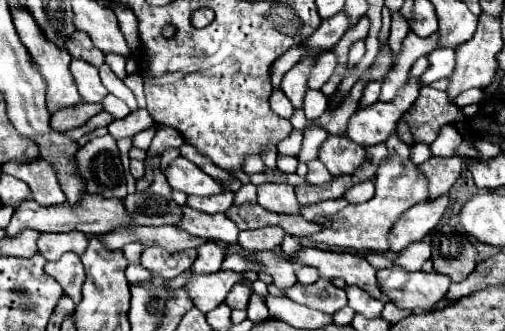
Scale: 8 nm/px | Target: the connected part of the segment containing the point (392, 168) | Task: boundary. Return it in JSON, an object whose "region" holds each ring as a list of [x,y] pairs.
{"region":[[[391,134],[385,142],[387,146],[387,158],[379,164],[379,182],[375,176],[375,196],[365,204],[349,204],[345,210],[331,214],[331,216],[319,216],[313,220],[315,224],[323,226],[321,232],[307,236],[311,242],[327,244],[335,249],[352,249],[358,252],[387,252],[387,236],[395,220],[411,206],[427,200],[427,182],[419,168],[411,164],[409,160],[409,144],[405,144],[397,134]]]}

